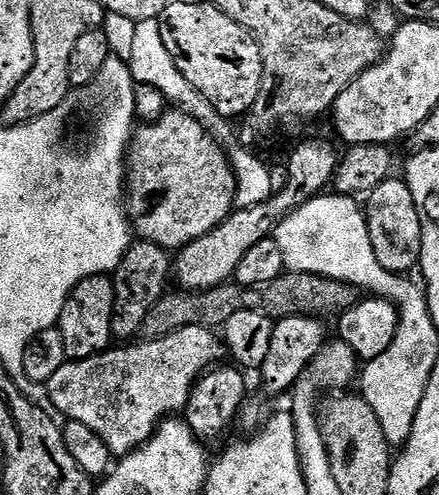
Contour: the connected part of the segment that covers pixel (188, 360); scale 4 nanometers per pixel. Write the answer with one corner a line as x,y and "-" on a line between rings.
185,327
156,341
143,339
126,347
112,347
84,361
68,360
47,381
45,392
51,400
50,408
60,418
85,423
89,431
101,435
112,458
122,459
151,440
164,421
186,410
196,381
224,353
222,340
212,330

